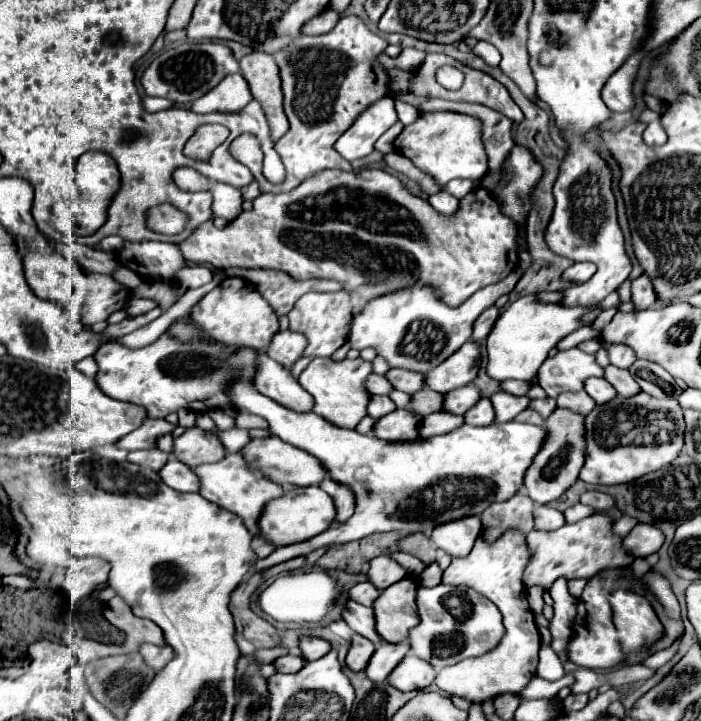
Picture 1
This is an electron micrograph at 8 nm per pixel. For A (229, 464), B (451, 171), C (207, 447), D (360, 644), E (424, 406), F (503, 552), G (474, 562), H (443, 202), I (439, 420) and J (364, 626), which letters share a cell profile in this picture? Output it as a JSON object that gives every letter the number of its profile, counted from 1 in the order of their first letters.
{"A":1,"B":2,"C":3,"D":4,"E":5,"F":6,"G":6,"H":7,"I":8,"J":9}

